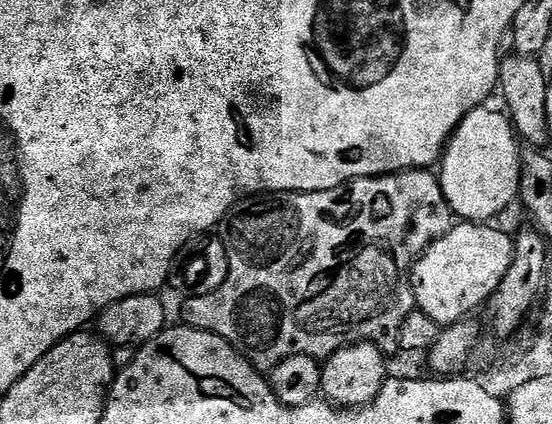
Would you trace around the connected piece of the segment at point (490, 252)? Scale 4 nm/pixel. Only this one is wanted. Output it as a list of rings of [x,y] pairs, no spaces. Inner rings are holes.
[[[460,221],[450,228],[441,239],[435,239],[424,250],[423,255],[412,265],[410,282],[412,293],[416,298],[416,306],[426,313],[436,323],[451,325],[467,320],[471,311],[483,308],[492,294],[498,289],[502,277],[512,264],[512,245],[514,242],[511,234],[499,231],[494,225],[481,225],[479,222]]]

